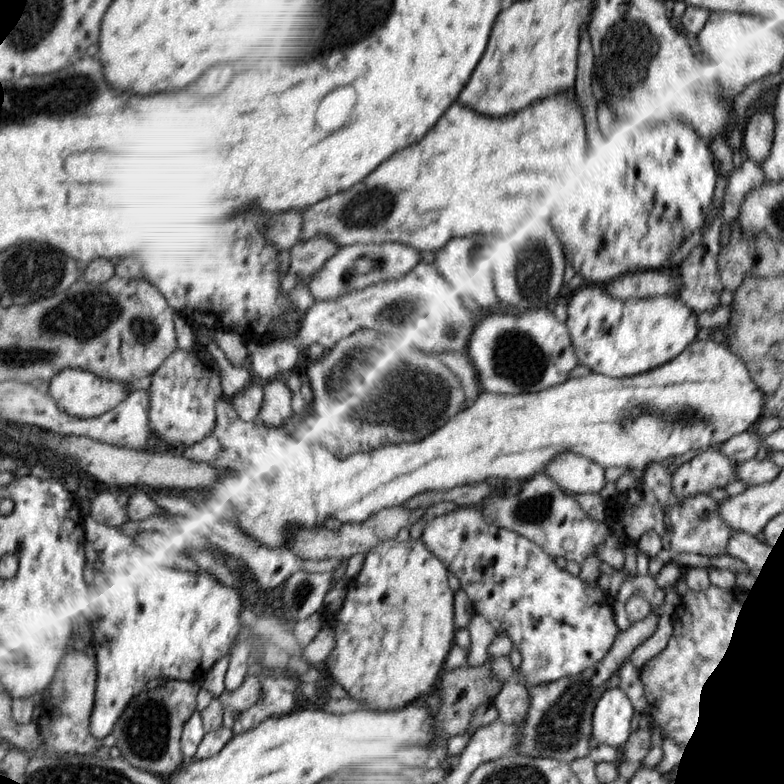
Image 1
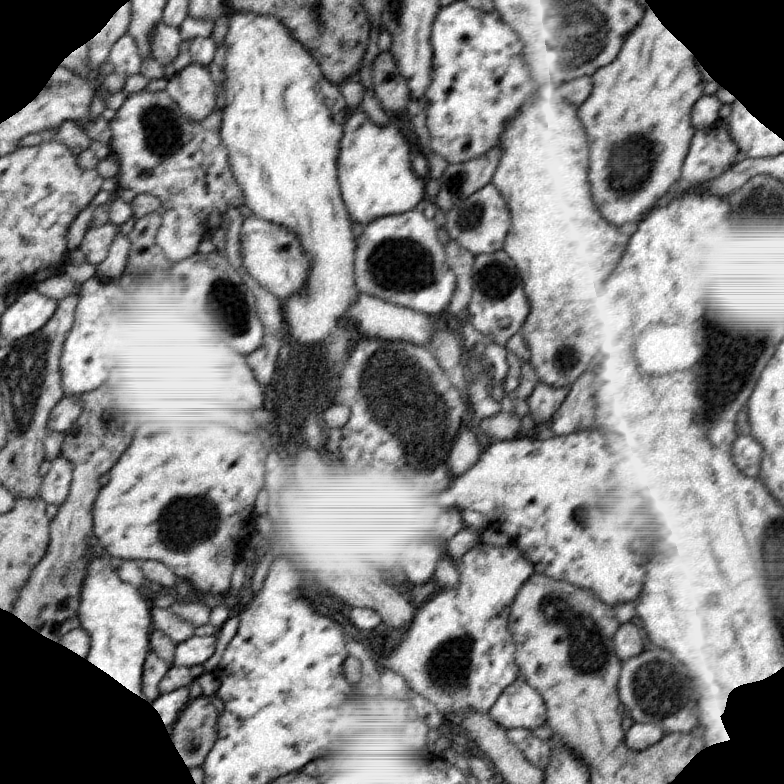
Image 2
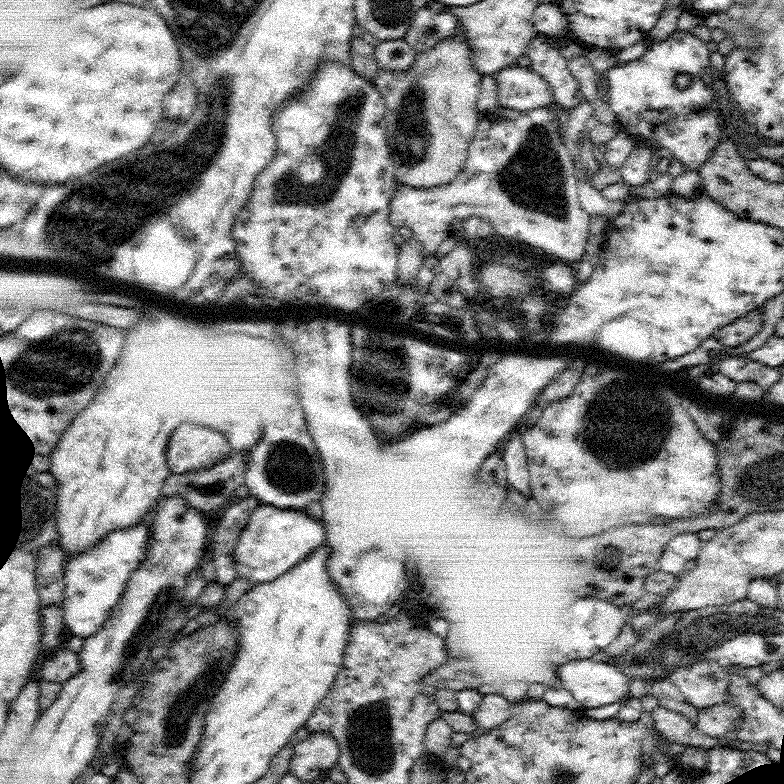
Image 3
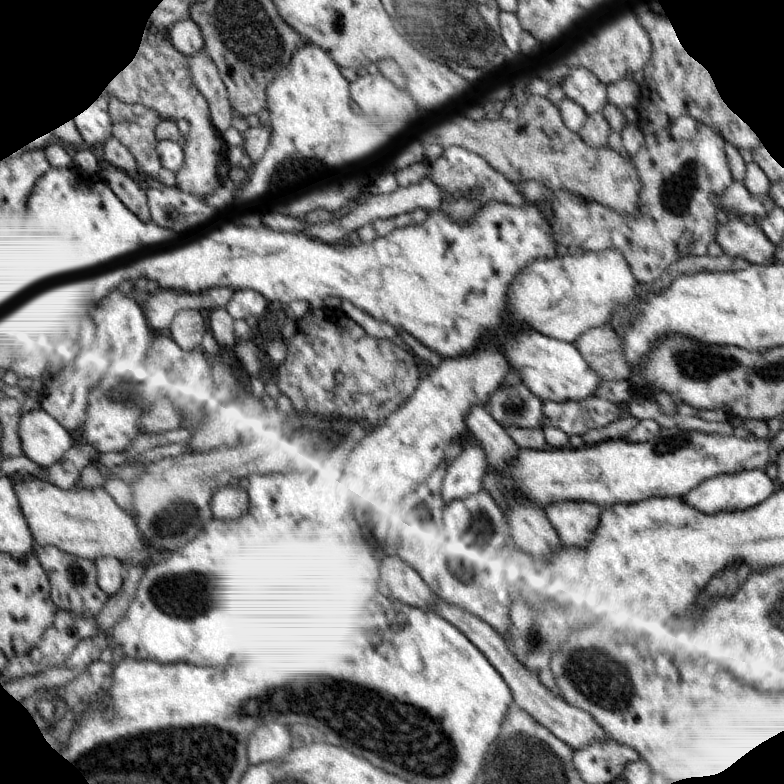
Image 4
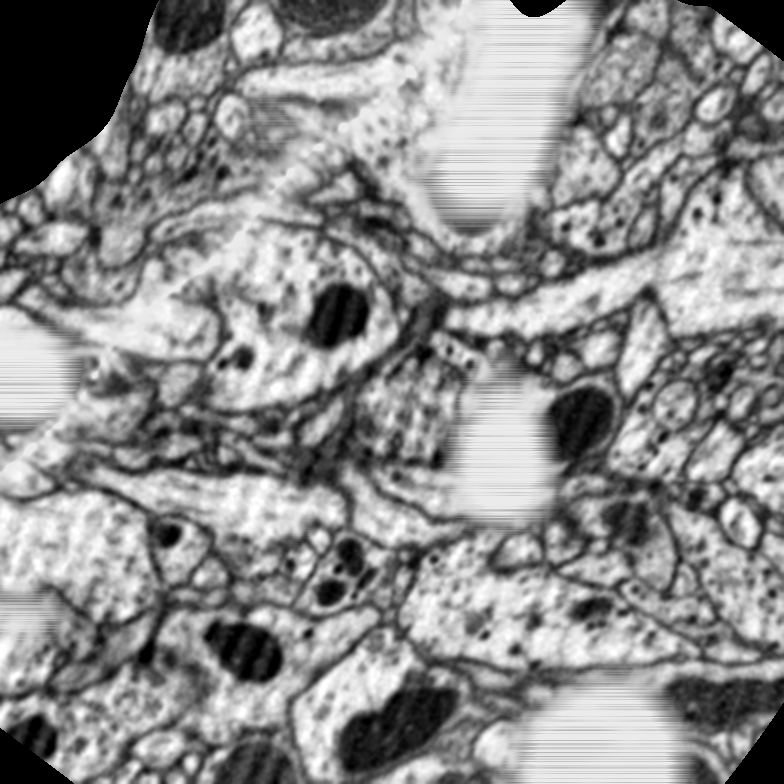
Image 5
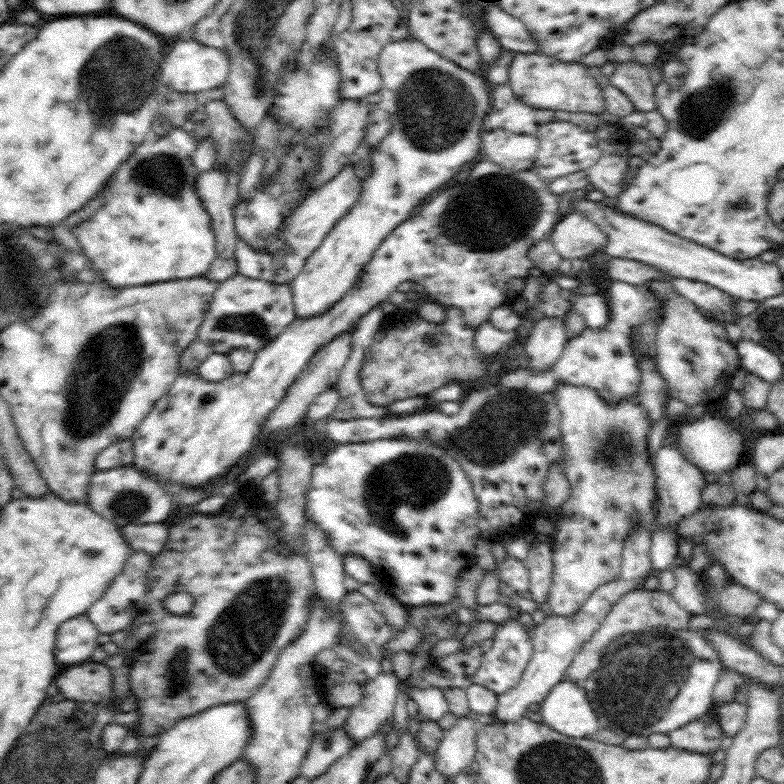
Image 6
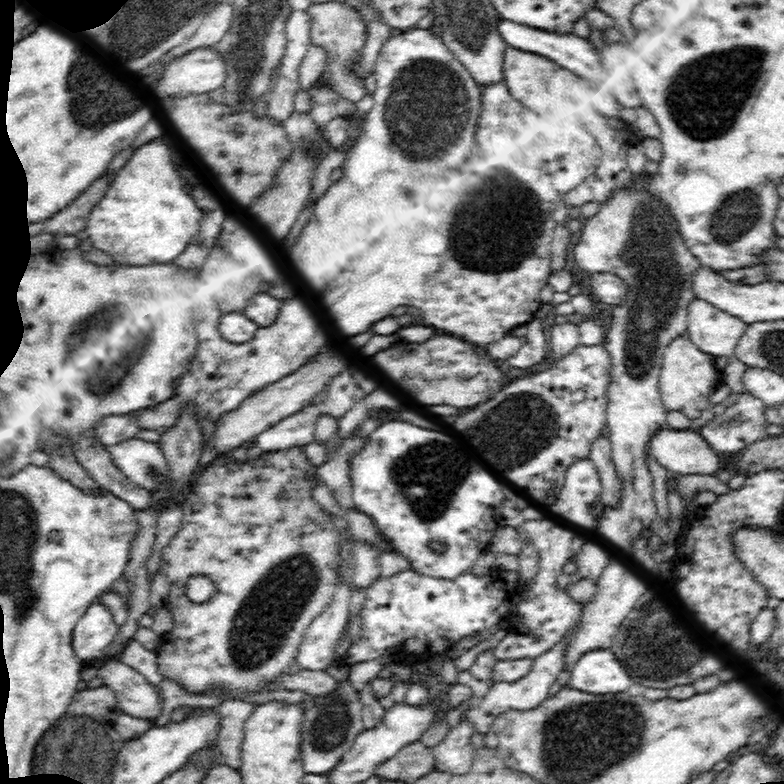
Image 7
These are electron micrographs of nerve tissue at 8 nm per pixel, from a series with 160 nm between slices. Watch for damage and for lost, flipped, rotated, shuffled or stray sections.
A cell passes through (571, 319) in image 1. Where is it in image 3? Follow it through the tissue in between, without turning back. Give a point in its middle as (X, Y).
(274, 542)

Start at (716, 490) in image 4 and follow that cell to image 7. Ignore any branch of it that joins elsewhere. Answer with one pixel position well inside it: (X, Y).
(96, 630)

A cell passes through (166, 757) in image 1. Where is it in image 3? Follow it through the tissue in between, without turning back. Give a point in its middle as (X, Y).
(743, 330)

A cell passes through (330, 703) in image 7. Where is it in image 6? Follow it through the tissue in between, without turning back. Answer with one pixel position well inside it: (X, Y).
(329, 745)

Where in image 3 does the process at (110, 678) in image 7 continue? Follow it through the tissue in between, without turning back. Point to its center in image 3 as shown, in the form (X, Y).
(58, 668)

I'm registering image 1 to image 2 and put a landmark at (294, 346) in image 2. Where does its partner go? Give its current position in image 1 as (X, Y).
(477, 467)

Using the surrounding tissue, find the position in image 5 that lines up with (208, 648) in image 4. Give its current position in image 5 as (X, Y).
(559, 652)

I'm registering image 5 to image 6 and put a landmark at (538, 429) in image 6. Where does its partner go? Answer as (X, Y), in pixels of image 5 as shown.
(433, 256)

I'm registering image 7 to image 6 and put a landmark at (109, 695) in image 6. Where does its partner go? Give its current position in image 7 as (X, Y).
(134, 687)

